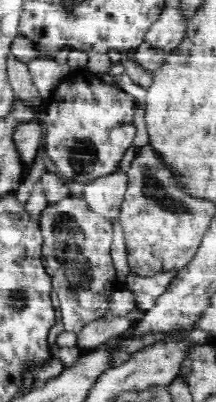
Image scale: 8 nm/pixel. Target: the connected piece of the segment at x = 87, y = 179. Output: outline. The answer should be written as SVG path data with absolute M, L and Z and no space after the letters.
M84 70L60 82L48 101L44 111L47 134L45 137L45 154L54 166L54 173L68 180L88 185L96 179L104 178L120 168L120 162L126 150L133 145L137 132L133 123L133 96L120 89L104 83L99 77Z

